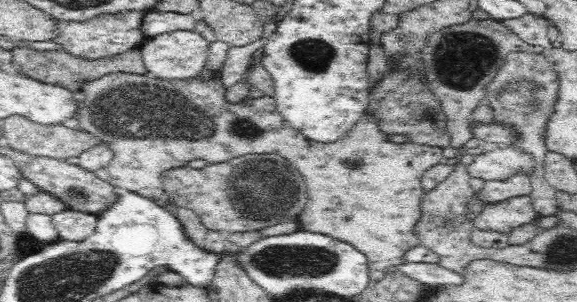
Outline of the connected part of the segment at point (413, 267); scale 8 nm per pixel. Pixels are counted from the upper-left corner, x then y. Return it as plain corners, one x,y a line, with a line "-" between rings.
401,262
395,266
395,269
426,286
461,284
461,275
459,275
459,272
443,268
437,263

